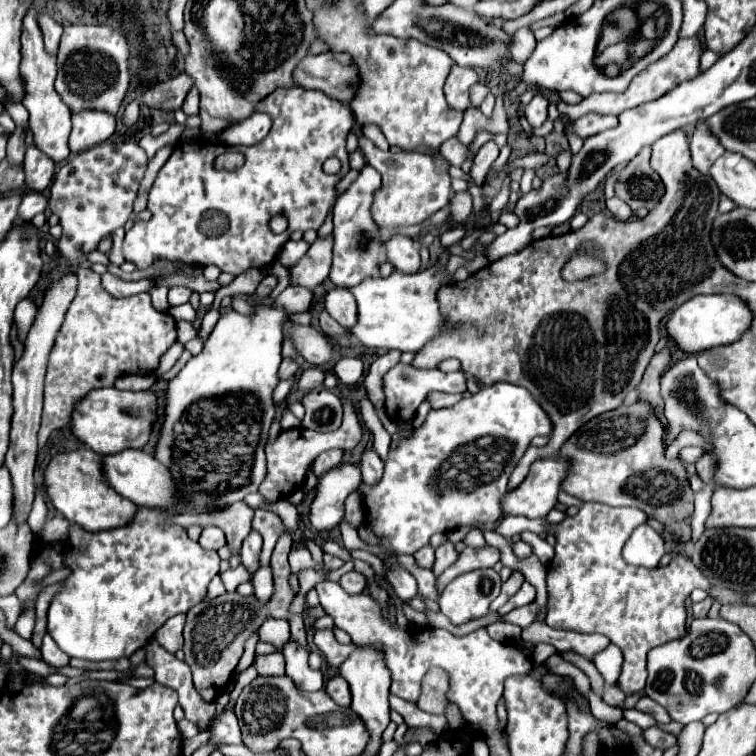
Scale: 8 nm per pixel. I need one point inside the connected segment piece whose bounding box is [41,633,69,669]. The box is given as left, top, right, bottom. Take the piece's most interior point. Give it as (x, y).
(51, 653)

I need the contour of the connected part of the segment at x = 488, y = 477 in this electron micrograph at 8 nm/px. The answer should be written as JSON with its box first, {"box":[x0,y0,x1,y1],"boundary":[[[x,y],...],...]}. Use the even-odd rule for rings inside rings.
{"box":[359,381,553,555],"boundary":[[[505,381],[481,387],[475,395],[461,399],[453,407],[431,411],[423,427],[415,429],[413,437],[401,439],[401,445],[389,451],[383,479],[373,487],[365,483],[359,487],[373,531],[391,551],[399,555],[413,555],[429,543],[433,533],[449,533],[461,525],[477,527],[485,521],[499,519],[503,513],[501,499],[507,493],[507,481],[511,471],[523,457],[531,439],[537,435],[549,437],[551,431],[553,423],[543,407],[533,399],[533,395],[529,395],[527,389]]]}

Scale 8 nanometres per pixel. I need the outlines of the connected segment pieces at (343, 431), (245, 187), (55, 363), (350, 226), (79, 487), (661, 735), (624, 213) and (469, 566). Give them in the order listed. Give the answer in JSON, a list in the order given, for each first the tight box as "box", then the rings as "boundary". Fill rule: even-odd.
[{"box":[259,397,363,501],"boundary":[[[343,397],[343,407],[345,407],[343,425],[333,433],[315,433],[309,429],[287,429],[287,431],[281,431],[277,435],[277,439],[267,443],[267,449],[265,449],[267,451],[267,477],[259,487],[259,493],[267,501],[277,501],[281,497],[289,497],[295,489],[299,489],[305,481],[309,465],[317,459],[319,453],[329,451],[329,449],[349,451],[361,441],[363,427],[357,417],[357,407],[353,405],[353,401],[349,397]]]},{"box":[123,87,355,275],"boundary":[[[303,87],[277,89],[267,99],[257,105],[257,111],[265,111],[273,117],[273,127],[269,135],[251,147],[229,147],[215,145],[199,139],[195,143],[177,143],[173,155],[159,171],[151,191],[147,209],[151,211],[149,221],[135,221],[133,227],[125,233],[123,255],[129,263],[133,263],[139,271],[149,269],[155,261],[179,261],[187,265],[217,265],[221,271],[239,275],[251,267],[271,265],[281,251],[281,247],[289,241],[289,233],[319,229],[333,209],[337,199],[337,183],[351,169],[349,153],[345,149],[347,133],[351,131],[355,119],[349,105],[341,101],[333,101],[321,91],[311,91]],[[225,151],[239,151],[245,155],[245,165],[235,171],[217,171],[213,161],[217,155]],[[329,157],[337,157],[343,161],[343,169],[337,175],[327,175],[323,171],[323,161]],[[275,213],[283,213],[289,219],[289,229],[285,233],[275,235],[267,225]]]},{"box":[39,267,177,447],"boundary":[[[73,267],[73,273],[79,279],[77,295],[65,313],[65,321],[57,333],[47,363],[39,447],[43,447],[57,427],[67,427],[71,423],[75,405],[89,391],[113,387],[115,379],[121,375],[153,373],[161,355],[177,339],[175,319],[169,313],[155,311],[147,293],[115,299],[103,289],[101,277],[91,269]]]},{"box":[329,165,387,287],"boundary":[[[365,165],[359,173],[359,177],[353,181],[353,185],[339,195],[335,209],[333,209],[333,267],[329,273],[329,279],[335,287],[355,287],[367,277],[379,277],[379,267],[387,261],[383,255],[385,239],[383,231],[373,223],[371,217],[371,203],[373,195],[381,187],[381,175],[373,167]]]},{"box":[45,449,137,533],"boundary":[[[91,449],[59,453],[51,459],[45,471],[47,493],[55,509],[65,519],[77,523],[81,529],[91,533],[123,527],[125,523],[131,523],[133,515],[137,513],[135,503],[121,497],[117,491],[109,487],[109,483],[105,483],[105,477],[101,475],[101,459],[103,457]]]},{"box":[643,727,677,751],"boundary":[[[649,727],[649,729],[645,729],[645,731],[643,731],[643,735],[645,735],[647,743],[651,743],[653,747],[663,749],[663,751],[665,751],[665,749],[669,749],[669,747],[673,747],[673,745],[677,743],[675,735],[673,735],[673,733],[663,731],[661,727]]]},{"box":[605,196,633,221],"boundary":[[[616,196],[606,200],[605,204],[609,213],[618,220],[627,221],[633,215],[633,212],[627,203]]]},{"box":[437,547,499,593],"boundary":[[[467,547],[459,553],[459,559],[437,577],[437,593],[441,593],[445,589],[445,585],[449,581],[453,581],[455,577],[467,573],[467,571],[475,571],[475,569],[487,569],[493,567],[499,561],[499,551],[495,547],[483,547],[483,549],[473,549]]]}]

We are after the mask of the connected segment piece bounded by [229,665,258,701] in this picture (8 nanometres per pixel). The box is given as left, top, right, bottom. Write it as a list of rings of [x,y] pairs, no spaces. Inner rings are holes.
[[[251,665],[240,674],[240,679],[235,682],[233,690],[229,693],[230,701],[236,701],[237,697],[241,694],[243,687],[249,685],[253,679],[258,676],[257,670],[254,665]]]

